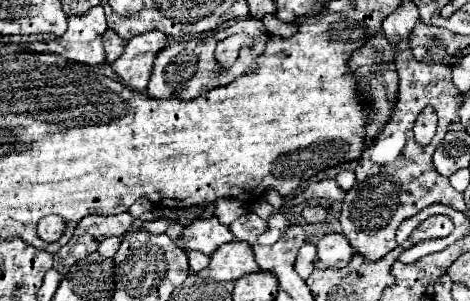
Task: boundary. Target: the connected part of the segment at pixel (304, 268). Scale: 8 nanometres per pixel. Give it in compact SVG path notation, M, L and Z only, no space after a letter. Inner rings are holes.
M305 242L305 244L301 246L301 250L299 250L299 254L297 254L297 260L295 260L295 270L297 270L297 274L299 274L303 280L307 280L309 274L313 272L315 260L317 260L317 250L315 250L315 246L309 244L309 242Z

